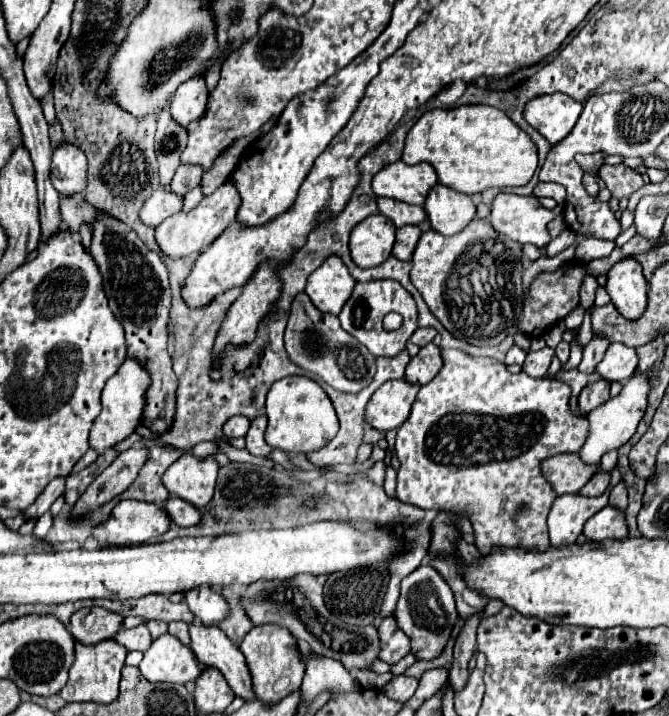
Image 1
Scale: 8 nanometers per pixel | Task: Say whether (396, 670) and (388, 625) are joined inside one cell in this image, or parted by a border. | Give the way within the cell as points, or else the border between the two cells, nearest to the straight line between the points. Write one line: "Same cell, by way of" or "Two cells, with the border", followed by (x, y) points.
Two cells, with the border (391, 665), (396, 664), (397, 662), (399, 662), (399, 660), (402, 660), (407, 654), (410, 653)

